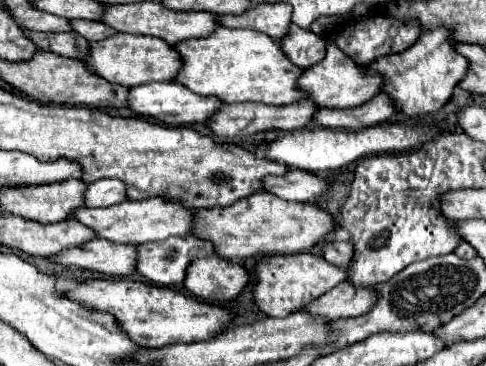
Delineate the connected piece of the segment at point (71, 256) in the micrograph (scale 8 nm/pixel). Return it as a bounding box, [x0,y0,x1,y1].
[52,239,138,277]

